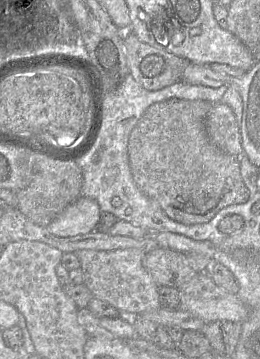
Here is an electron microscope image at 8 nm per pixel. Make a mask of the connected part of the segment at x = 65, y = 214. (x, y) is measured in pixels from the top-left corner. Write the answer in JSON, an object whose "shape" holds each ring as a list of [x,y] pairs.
{"shape":[[[80,196],[46,227],[57,237],[74,237],[96,230],[101,210],[96,200]]]}

